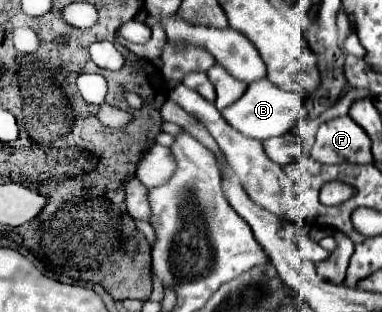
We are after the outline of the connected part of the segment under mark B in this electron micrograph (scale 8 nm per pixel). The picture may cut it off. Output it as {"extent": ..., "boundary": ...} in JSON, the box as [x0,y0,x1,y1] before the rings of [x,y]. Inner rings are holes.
{"extent":[222,78,306,140],"boundary":[[[264,78],[258,84],[250,84],[248,90],[244,92],[244,96],[240,100],[236,100],[230,108],[226,108],[226,112],[222,112],[222,116],[228,120],[230,126],[238,128],[238,132],[242,132],[250,138],[266,140],[272,136],[282,136],[294,128],[294,124],[300,118],[304,98],[306,98],[306,94],[274,88],[274,84],[270,84],[270,80]]]}

